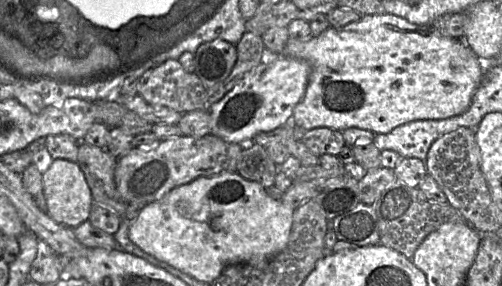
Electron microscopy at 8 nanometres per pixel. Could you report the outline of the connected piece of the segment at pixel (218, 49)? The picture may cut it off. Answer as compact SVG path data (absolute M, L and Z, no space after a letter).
M222 39L204 43L194 52L194 73L208 89L223 81L237 60L236 45Z

